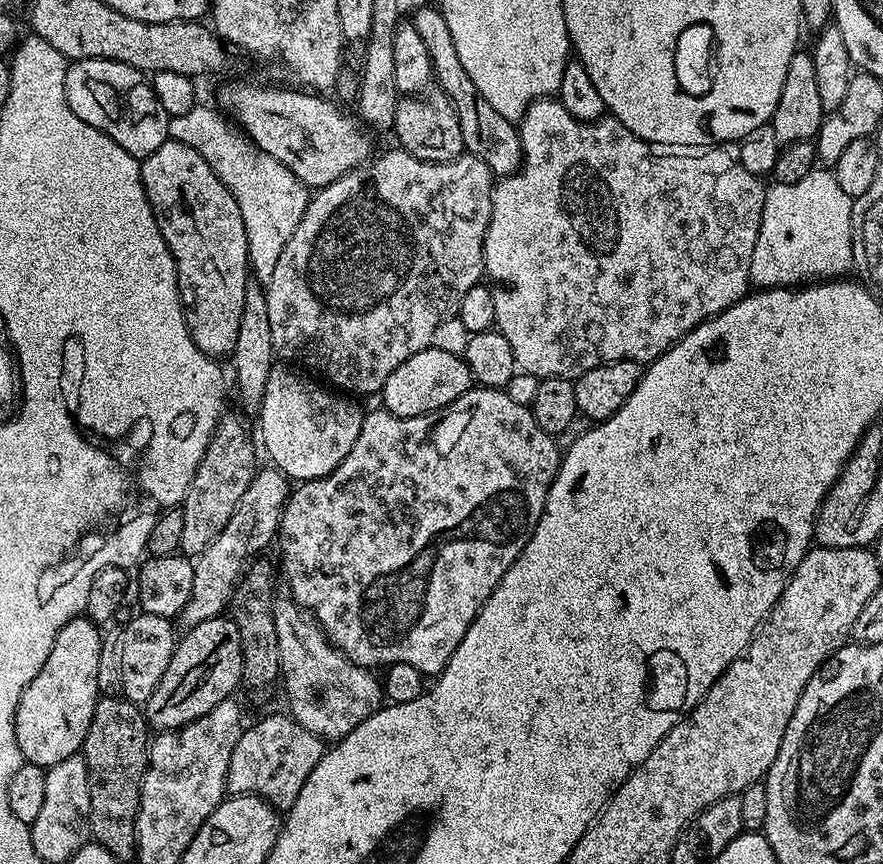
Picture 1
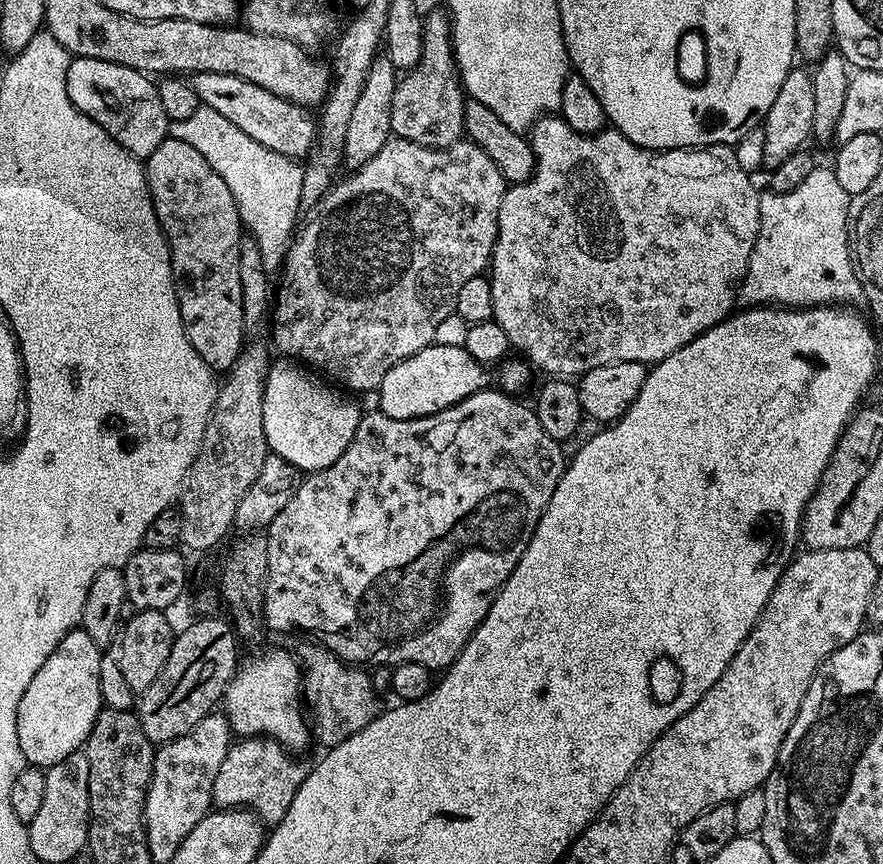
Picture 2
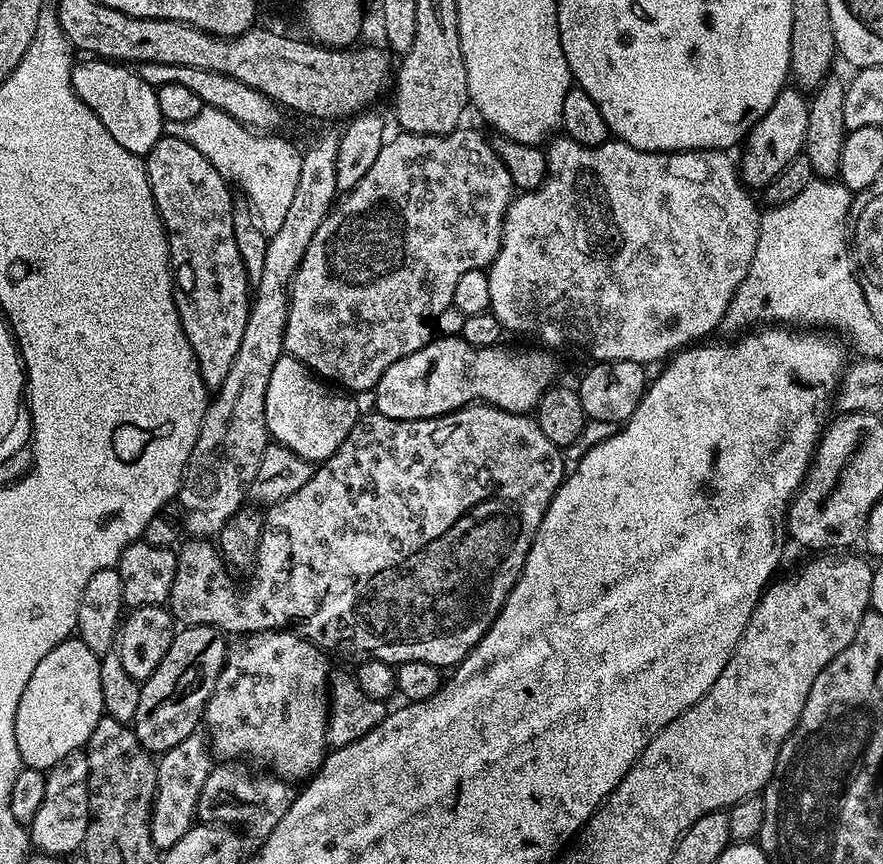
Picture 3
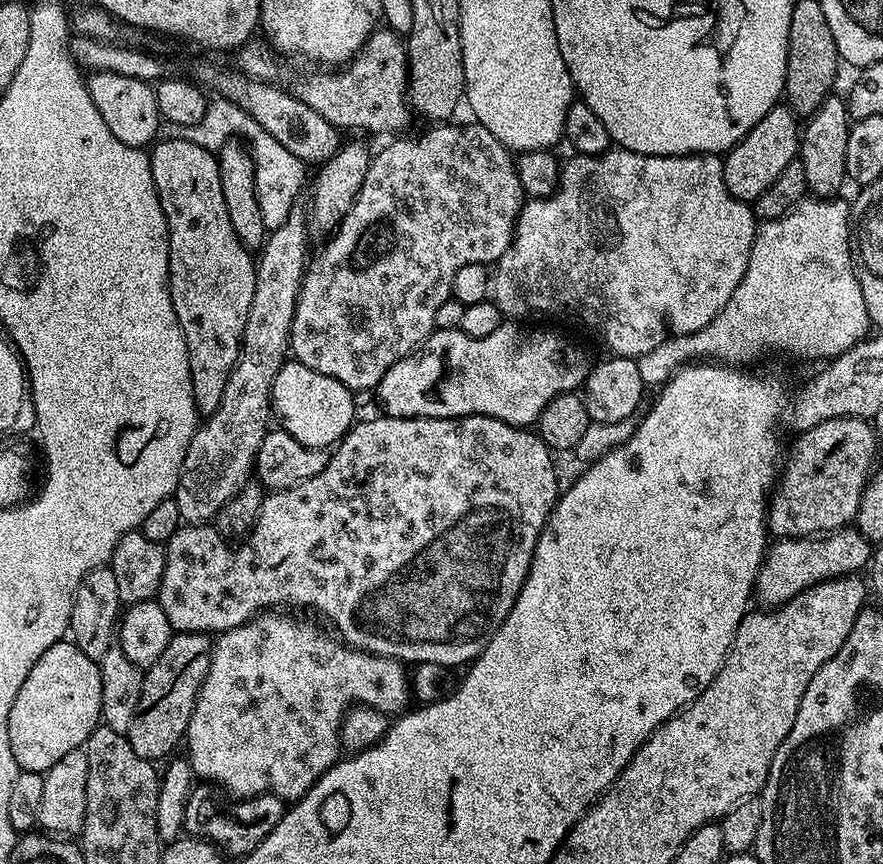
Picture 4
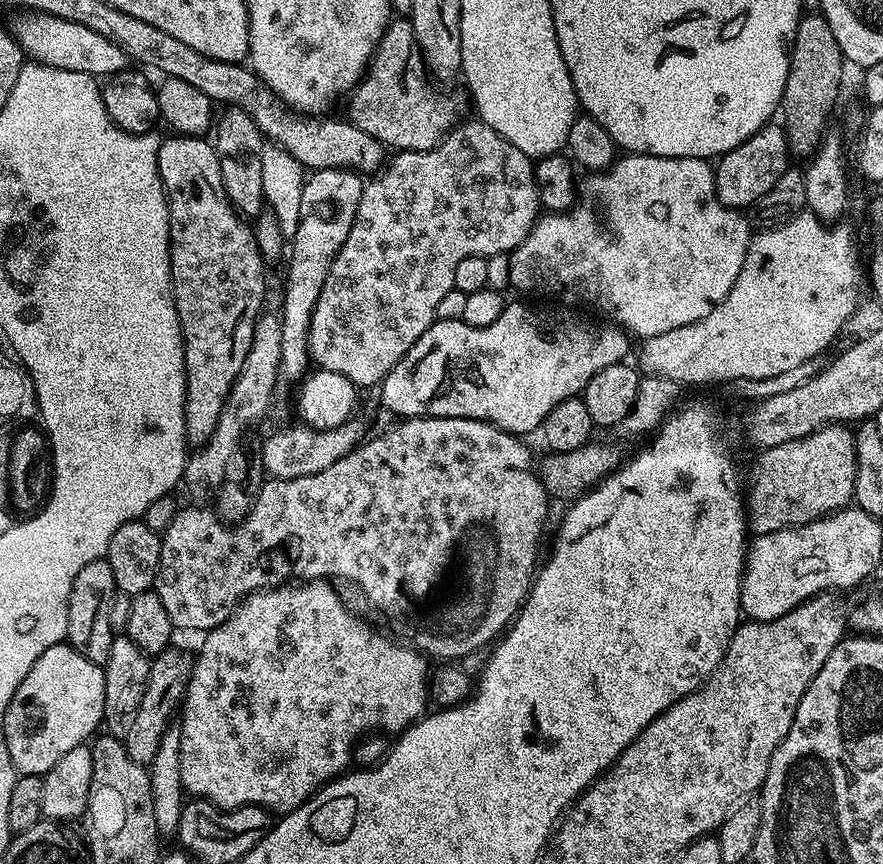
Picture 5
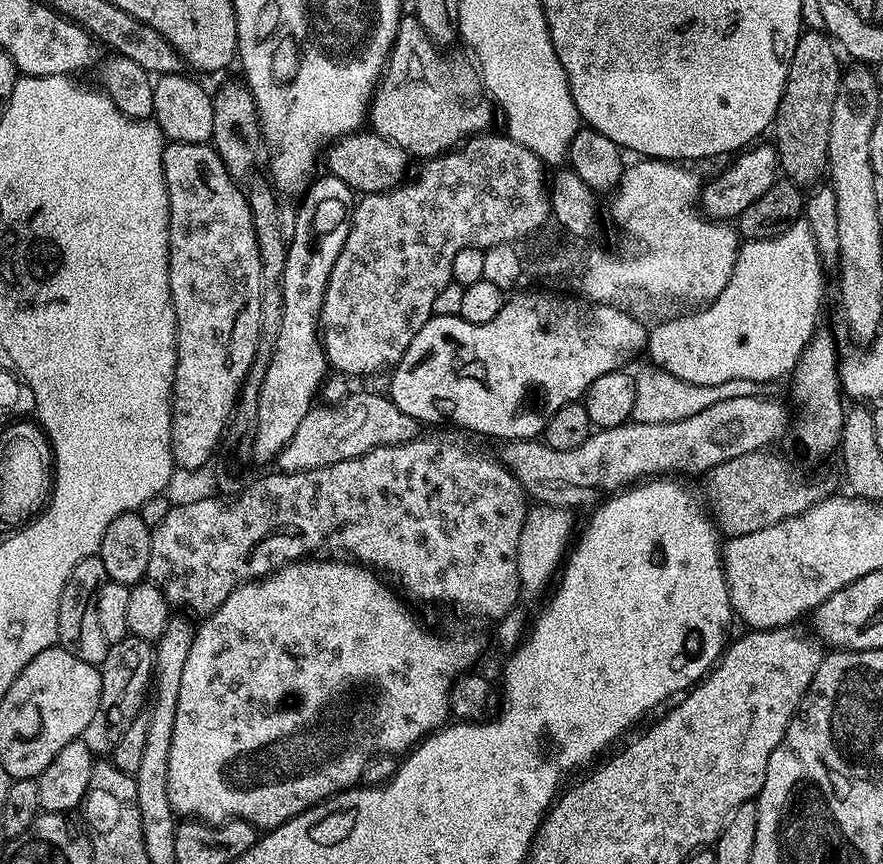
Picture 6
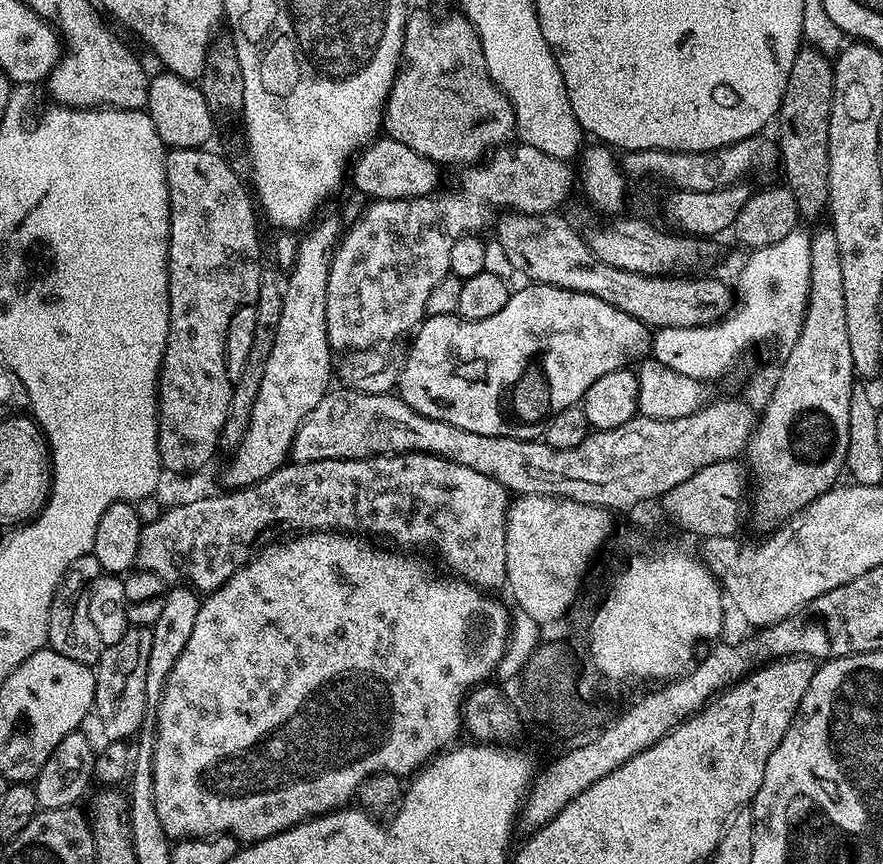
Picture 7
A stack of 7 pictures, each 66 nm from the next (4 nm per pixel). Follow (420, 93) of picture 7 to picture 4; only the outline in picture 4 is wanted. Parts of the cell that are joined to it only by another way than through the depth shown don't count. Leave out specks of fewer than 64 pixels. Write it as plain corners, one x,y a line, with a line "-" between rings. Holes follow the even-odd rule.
387,26
377,27
347,64
335,70
320,71
324,72
302,77
294,87
294,95
306,102
310,110
318,110
335,128
400,134
414,120
408,102
408,49
401,33

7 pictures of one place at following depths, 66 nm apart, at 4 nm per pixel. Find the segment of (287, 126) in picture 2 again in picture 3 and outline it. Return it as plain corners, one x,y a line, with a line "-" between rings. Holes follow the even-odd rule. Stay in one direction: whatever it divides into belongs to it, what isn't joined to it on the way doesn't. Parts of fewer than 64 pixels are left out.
146,62
139,65
138,75
155,89
170,82
178,82
178,86
187,86
189,90
194,90
194,94
198,94
198,98
202,98
205,105
225,111
239,123
253,130
279,129
276,128
280,124
280,116
276,113
278,111
276,101
234,78
223,76
221,72
198,70
198,66
170,66
162,62

